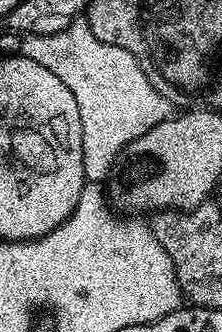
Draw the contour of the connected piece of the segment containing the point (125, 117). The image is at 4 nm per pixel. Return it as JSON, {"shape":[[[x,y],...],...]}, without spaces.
{"shape":[[[85,18],[75,19],[60,33],[28,35],[21,42],[21,54],[36,61],[36,65],[44,65],[44,69],[56,73],[56,77],[60,77],[60,81],[64,81],[64,85],[68,85],[72,97],[76,97],[76,109],[80,109],[84,177],[87,183],[101,184],[103,181],[109,180],[119,153],[132,141],[136,141],[136,137],[144,137],[144,133],[148,133],[148,129],[160,125],[160,121],[169,119],[172,114],[170,99],[161,95],[148,81],[148,77],[144,77],[144,69],[140,69],[136,57],[132,57],[132,53],[128,53],[128,49],[120,49],[120,45],[108,45],[108,41],[100,41],[100,37],[96,37],[96,33],[92,33]]]}

